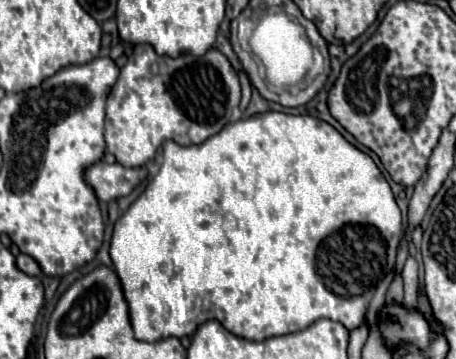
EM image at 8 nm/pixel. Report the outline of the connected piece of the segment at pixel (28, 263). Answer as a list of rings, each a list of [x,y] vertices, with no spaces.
[[[20,254],[16,262],[18,262],[18,268],[20,268],[22,272],[26,272],[28,276],[40,276],[40,274],[42,274],[42,270],[40,270],[38,262],[36,262],[34,258],[26,256],[26,254]]]

